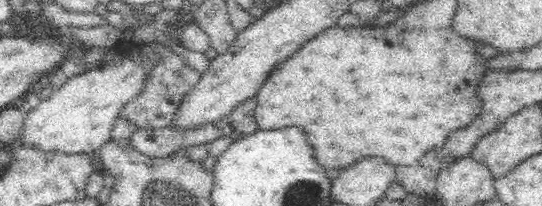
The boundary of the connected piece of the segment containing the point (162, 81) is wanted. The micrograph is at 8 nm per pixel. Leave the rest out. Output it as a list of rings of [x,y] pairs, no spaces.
[[[173,51],[167,52],[164,55],[163,63],[159,63],[157,69],[147,79],[145,91],[125,105],[123,113],[118,118],[131,120],[137,128],[159,129],[172,126],[175,124],[175,119],[179,117],[179,109],[182,109],[187,93],[201,81],[201,77],[203,74],[198,69],[193,69],[190,65],[185,64],[184,60],[176,58]]]

